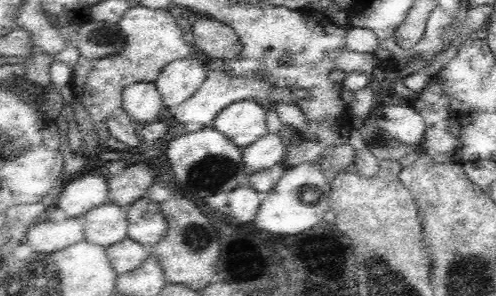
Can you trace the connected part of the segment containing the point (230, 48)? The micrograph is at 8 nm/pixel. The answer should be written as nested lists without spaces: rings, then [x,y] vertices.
[[[201,15],[193,16],[191,24],[189,37],[194,40],[196,50],[202,50],[211,59],[222,58],[223,61],[240,54],[240,39],[229,25]]]

